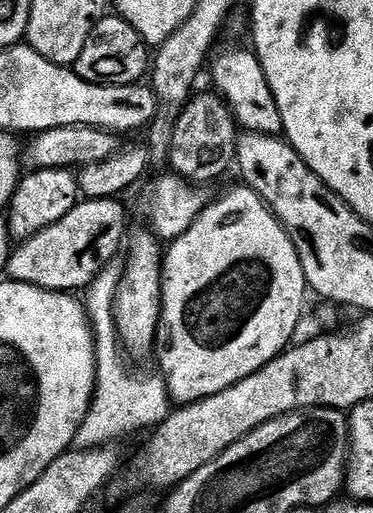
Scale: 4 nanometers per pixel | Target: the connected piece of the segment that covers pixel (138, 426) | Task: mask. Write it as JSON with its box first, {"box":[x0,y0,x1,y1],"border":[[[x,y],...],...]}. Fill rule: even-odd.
{"box":[72,265,170,449],"border":[[[109,265],[87,287],[82,299],[92,325],[92,334],[96,337],[96,394],[92,396],[92,404],[78,433],[72,438],[72,447],[76,449],[107,448],[115,439],[124,439],[142,430],[147,423],[163,423],[170,414],[170,396],[164,376],[160,373],[139,375],[124,364],[126,355],[117,336],[116,316],[113,314],[121,276],[119,266]]]}

